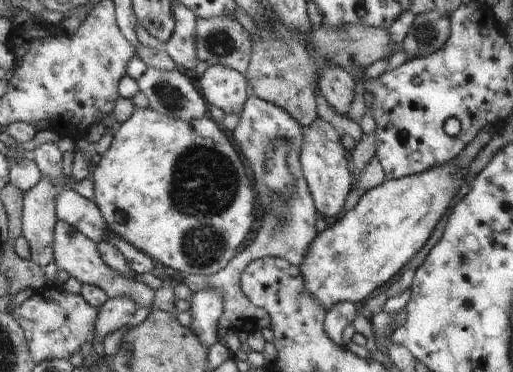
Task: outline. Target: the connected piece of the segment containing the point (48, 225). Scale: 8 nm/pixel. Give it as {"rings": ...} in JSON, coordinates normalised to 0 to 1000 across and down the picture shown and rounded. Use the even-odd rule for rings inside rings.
{"rings":[[[82,468],[68,500],[47,527],[43,632],[58,661],[58,699],[72,715],[107,707],[105,608],[111,602],[109,532],[127,511],[123,497]]]}

